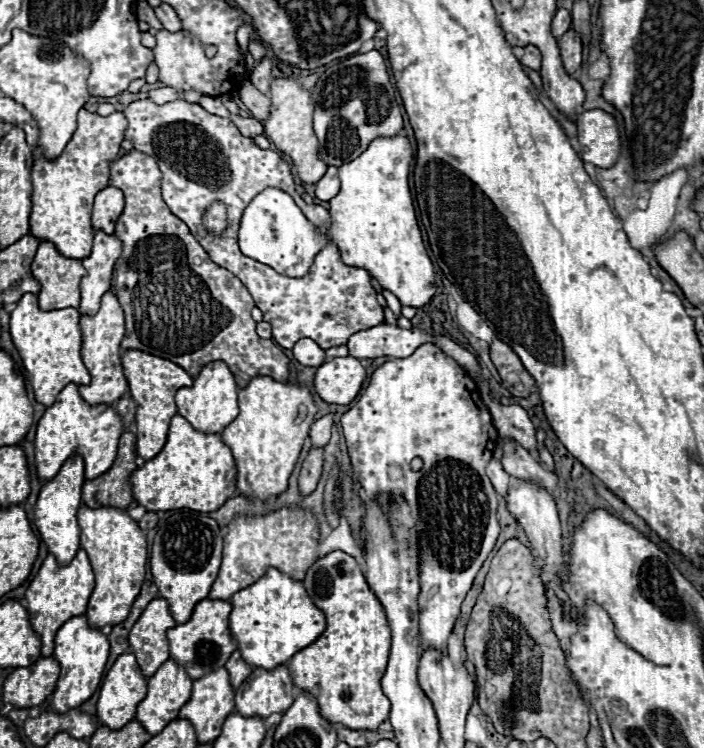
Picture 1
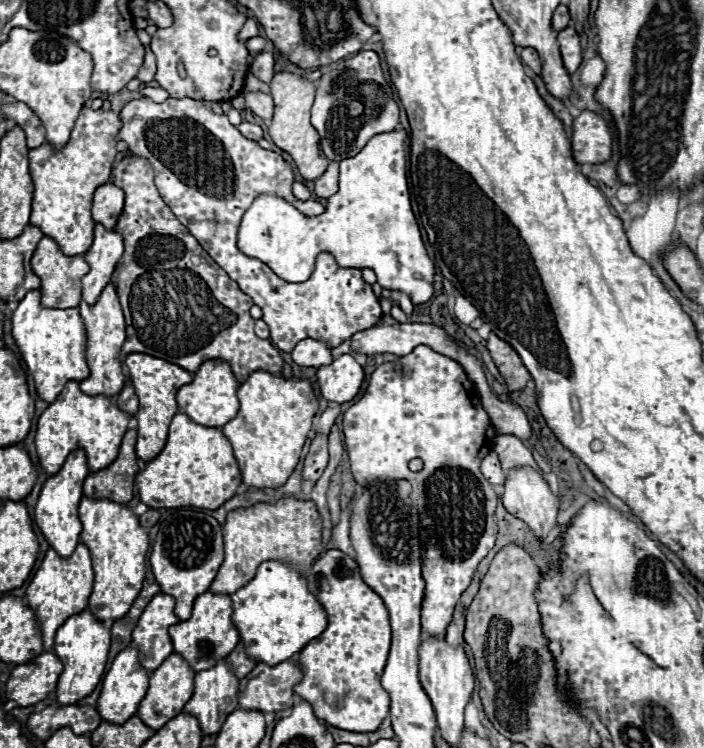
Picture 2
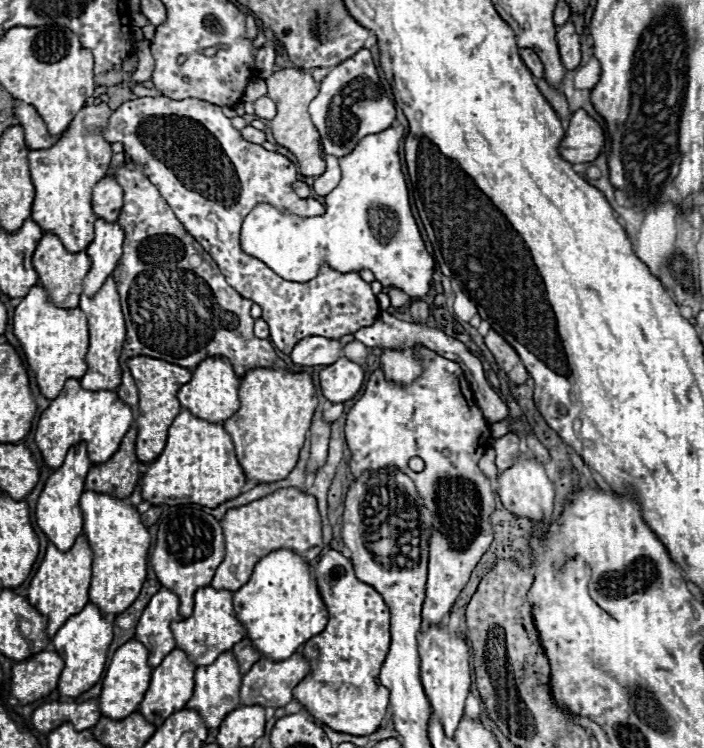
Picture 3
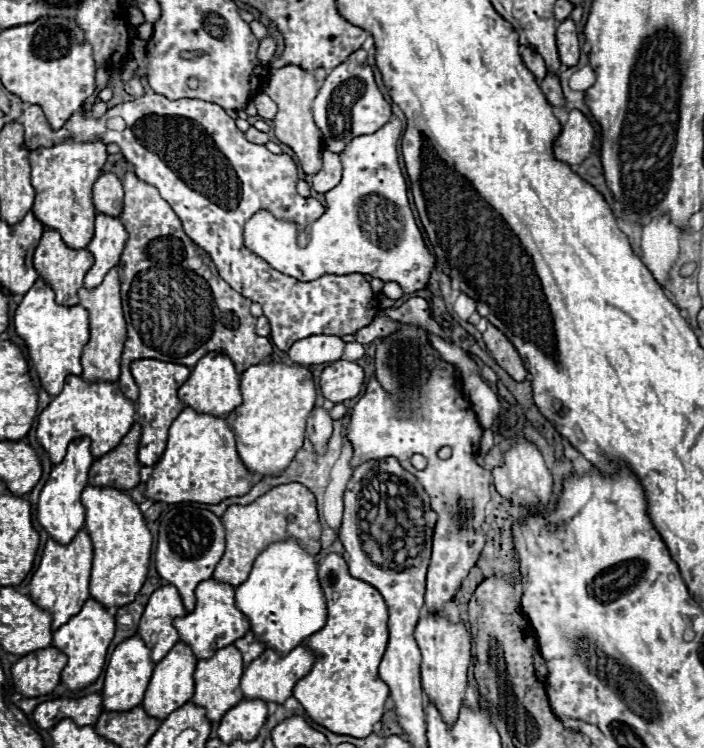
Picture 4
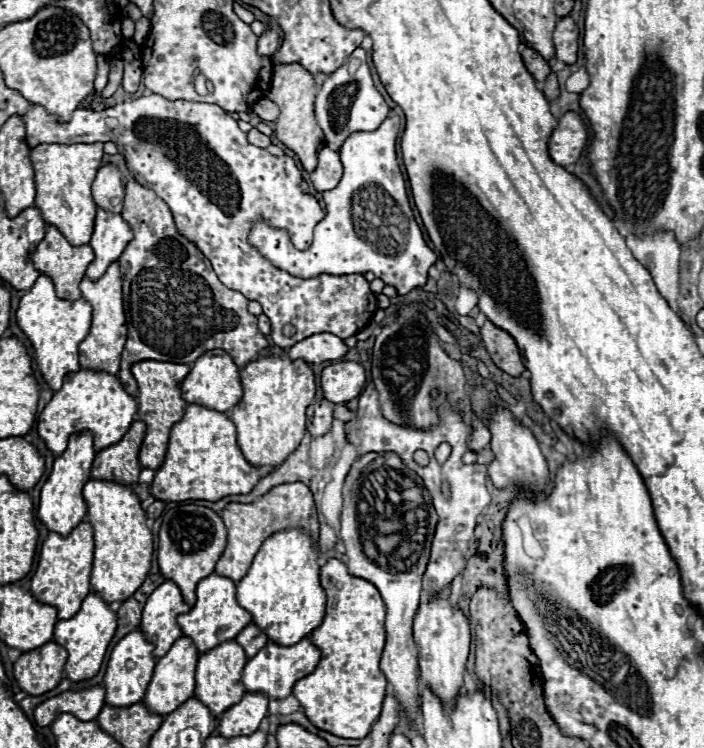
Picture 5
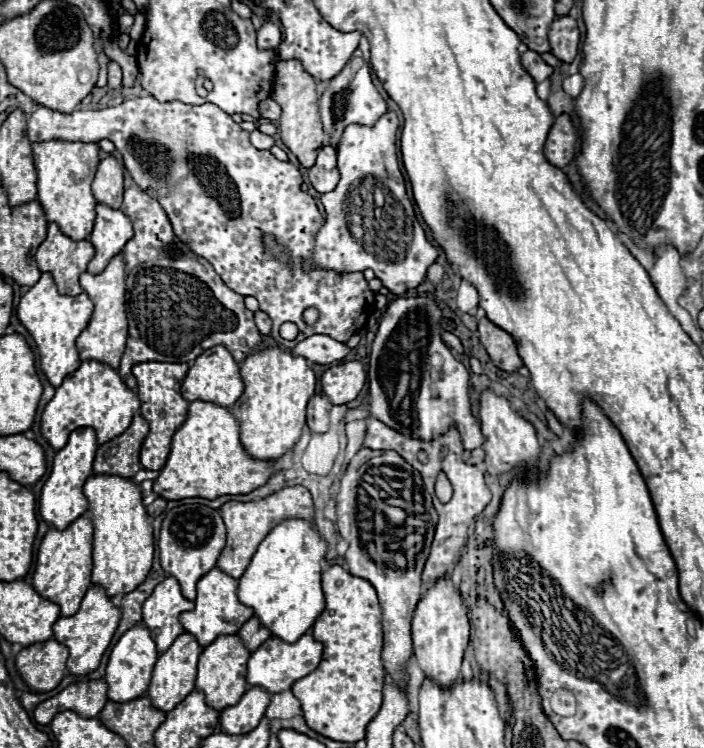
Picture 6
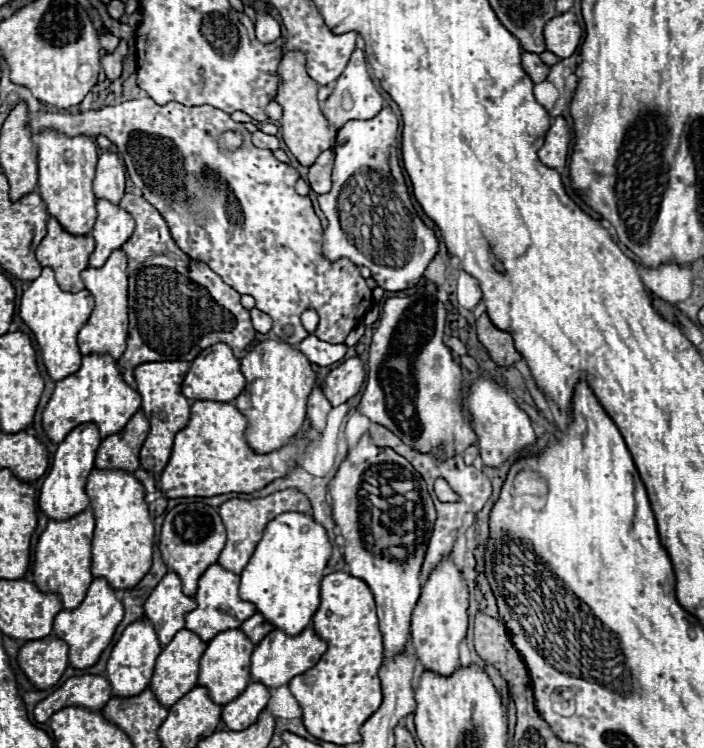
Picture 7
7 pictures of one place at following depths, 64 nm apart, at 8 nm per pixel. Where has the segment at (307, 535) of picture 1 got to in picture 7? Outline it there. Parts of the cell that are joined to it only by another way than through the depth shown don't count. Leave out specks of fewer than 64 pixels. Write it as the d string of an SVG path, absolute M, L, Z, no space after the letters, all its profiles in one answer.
M280 490L280 492L274 492L270 496L264 496L264 498L252 498L252 500L242 500L242 498L232 498L232 500L226 500L224 504L220 504L218 512L224 520L224 526L226 526L226 532L228 532L228 542L218 558L218 564L224 566L226 570L232 570L234 574L240 574L244 570L244 566L248 564L254 548L256 548L256 542L262 538L262 532L264 532L264 526L276 518L278 514L282 512L306 512L306 514L312 514L312 508L310 508L310 502L308 498L298 492L298 490Z

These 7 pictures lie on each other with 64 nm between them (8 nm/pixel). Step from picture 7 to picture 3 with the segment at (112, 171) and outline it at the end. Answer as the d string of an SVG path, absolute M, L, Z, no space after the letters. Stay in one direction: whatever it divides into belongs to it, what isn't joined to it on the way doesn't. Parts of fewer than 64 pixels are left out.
M104 176L94 186L92 208L98 218L108 218L108 222L114 222L118 218L122 208L122 188L114 176Z

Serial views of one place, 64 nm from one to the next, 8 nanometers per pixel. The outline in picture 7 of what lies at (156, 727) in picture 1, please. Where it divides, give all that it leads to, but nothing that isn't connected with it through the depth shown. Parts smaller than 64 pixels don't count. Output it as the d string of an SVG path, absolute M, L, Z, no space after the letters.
M180 630L172 642L168 646L164 646L164 650L160 652L160 656L156 658L156 668L154 668L154 676L150 682L150 688L154 690L158 702L162 706L172 706L176 704L184 694L188 694L196 684L198 684L198 672L200 672L200 658L206 650L206 642L200 640L198 634L192 634L190 630Z

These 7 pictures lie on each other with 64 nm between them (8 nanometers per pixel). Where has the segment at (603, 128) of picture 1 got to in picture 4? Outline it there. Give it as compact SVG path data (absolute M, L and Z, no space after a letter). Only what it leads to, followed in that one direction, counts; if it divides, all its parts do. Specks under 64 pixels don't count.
M572 110L568 122L554 140L554 156L566 164L580 164L592 154L596 140L596 130L588 118L580 110Z

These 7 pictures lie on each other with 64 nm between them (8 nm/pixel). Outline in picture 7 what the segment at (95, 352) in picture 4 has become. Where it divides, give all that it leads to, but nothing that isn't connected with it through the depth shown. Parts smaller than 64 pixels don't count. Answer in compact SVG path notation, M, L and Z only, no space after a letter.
M114 250L104 266L86 268L82 272L82 282L90 290L96 300L96 306L88 318L88 322L78 332L78 346L82 354L92 354L92 350L104 350L104 354L112 354L112 358L120 358L126 350L128 338L128 258L122 250Z

